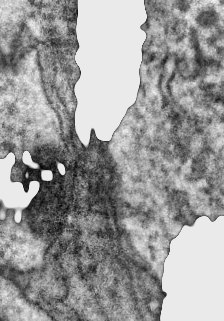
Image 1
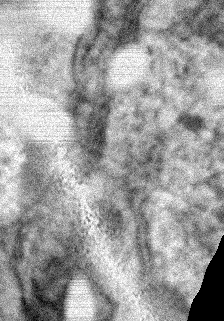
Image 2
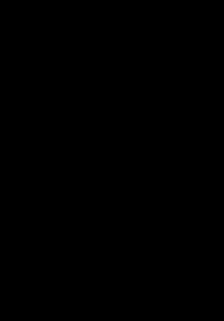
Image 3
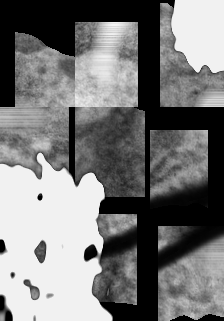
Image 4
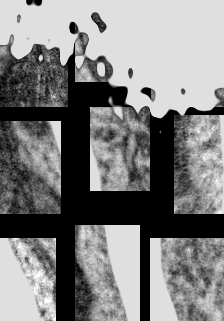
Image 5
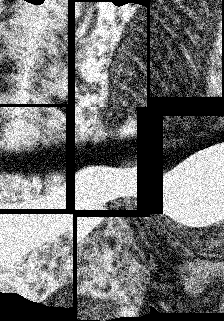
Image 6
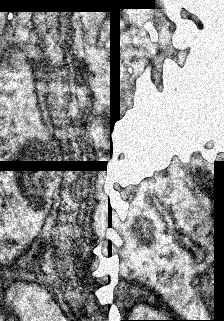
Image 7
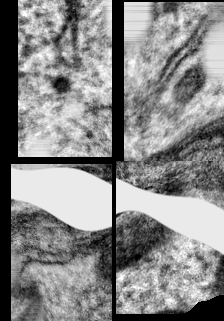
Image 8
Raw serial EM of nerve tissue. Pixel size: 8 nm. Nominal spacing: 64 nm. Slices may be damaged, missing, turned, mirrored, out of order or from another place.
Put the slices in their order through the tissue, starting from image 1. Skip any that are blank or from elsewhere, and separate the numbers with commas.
1, 5, 2, 8, 7, 4, 6

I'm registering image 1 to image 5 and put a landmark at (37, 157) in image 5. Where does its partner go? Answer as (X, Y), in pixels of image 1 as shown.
(140, 246)

